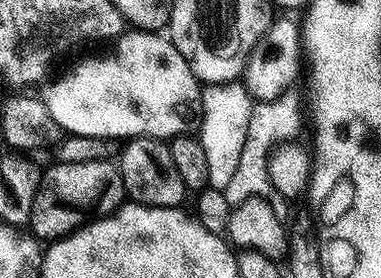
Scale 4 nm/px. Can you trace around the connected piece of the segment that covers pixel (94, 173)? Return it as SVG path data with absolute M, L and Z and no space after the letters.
M109 159L83 163L57 161L46 173L42 172L37 182L35 203L31 207L28 232L42 243L52 243L121 208L126 200L125 188L120 168L111 162Z

